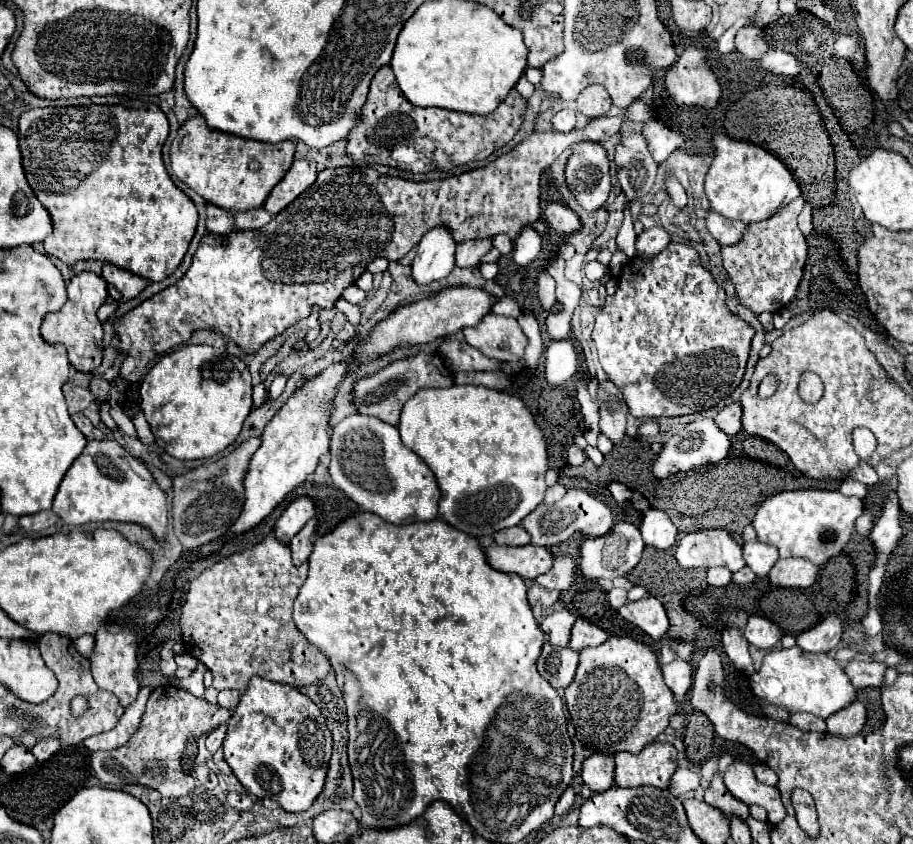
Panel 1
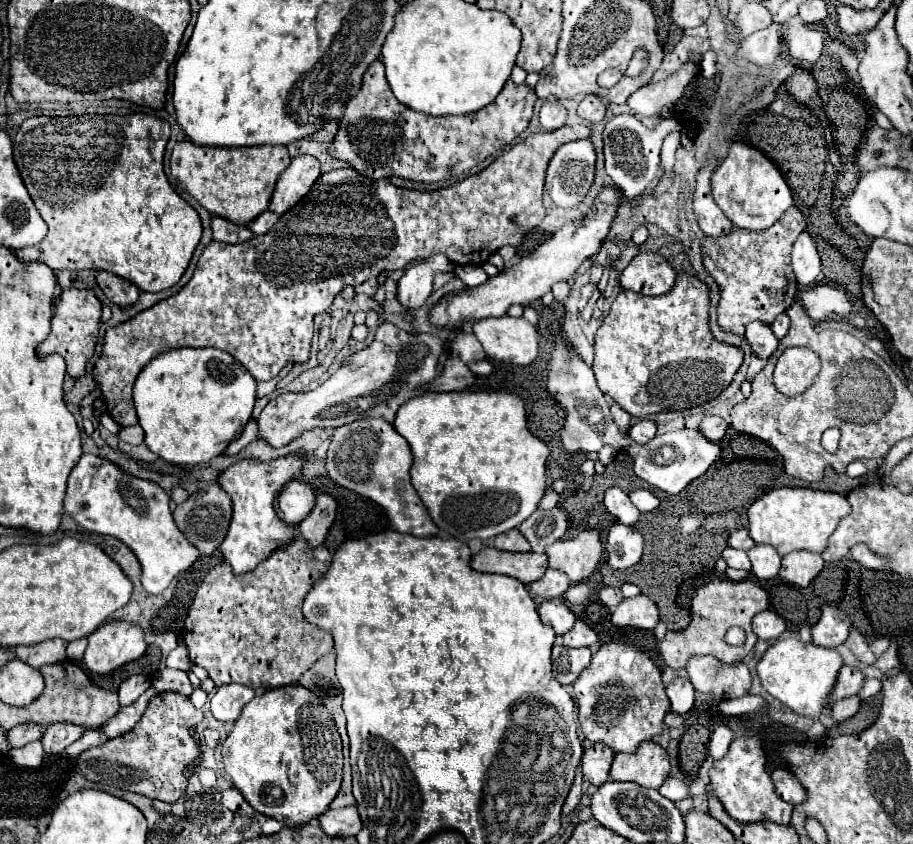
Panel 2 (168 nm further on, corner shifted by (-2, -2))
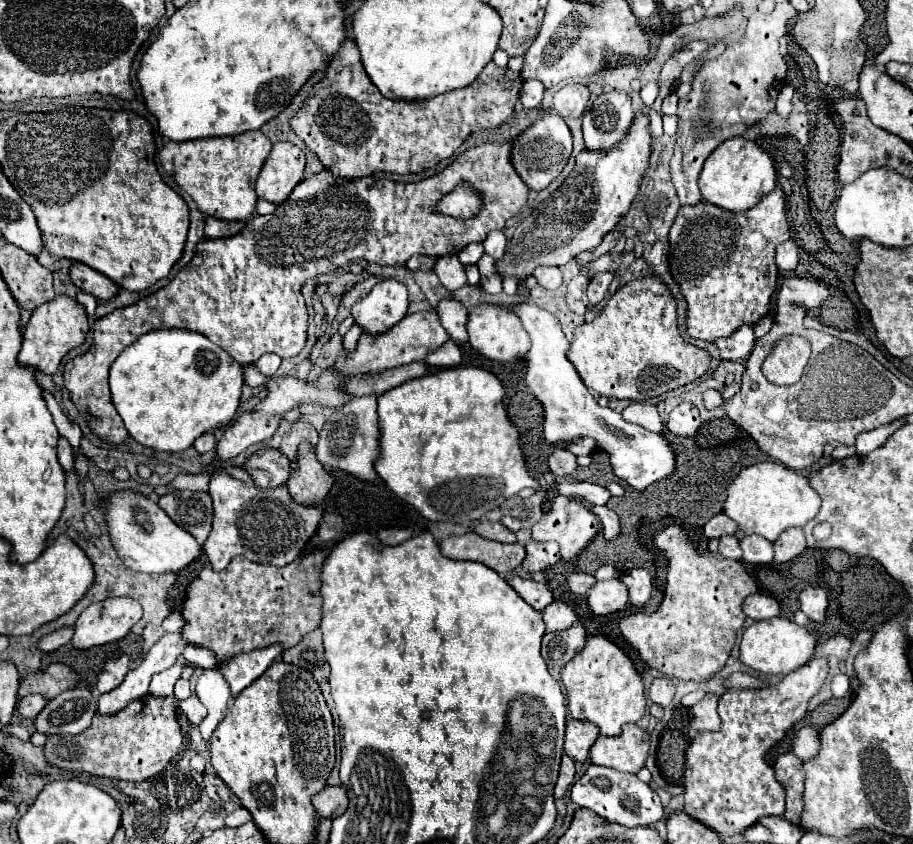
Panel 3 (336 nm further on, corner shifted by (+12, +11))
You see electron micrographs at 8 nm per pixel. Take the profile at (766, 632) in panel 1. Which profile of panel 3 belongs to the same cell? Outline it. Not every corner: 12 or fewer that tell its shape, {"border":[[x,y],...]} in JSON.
{"border":[[756,592],[742,610],[752,620],[778,616],[774,596]]}

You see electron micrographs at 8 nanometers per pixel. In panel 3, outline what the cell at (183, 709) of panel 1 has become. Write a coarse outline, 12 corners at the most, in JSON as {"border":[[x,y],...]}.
{"border":[[144,696],[82,734],[50,734],[46,762],[132,782],[182,746],[178,700]]}

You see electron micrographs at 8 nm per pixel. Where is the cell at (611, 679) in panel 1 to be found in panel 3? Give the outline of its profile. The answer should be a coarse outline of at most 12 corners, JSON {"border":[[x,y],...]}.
{"border":[[604,636],[560,672],[568,710],[602,736],[646,712],[632,660]]}

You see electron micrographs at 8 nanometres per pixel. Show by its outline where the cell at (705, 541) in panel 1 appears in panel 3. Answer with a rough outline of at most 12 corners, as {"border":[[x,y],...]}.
{"border":[[736,536],[720,538],[722,556],[742,558]]}

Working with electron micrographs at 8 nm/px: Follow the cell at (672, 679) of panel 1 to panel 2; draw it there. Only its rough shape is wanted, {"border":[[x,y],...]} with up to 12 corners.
{"border":[[674,677],[666,687],[670,709],[690,711],[694,687],[686,677]]}

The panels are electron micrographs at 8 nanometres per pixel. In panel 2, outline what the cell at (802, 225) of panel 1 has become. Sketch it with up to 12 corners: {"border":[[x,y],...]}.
{"border":[[806,229],[794,243],[792,267],[798,285],[820,273],[816,241]]}

